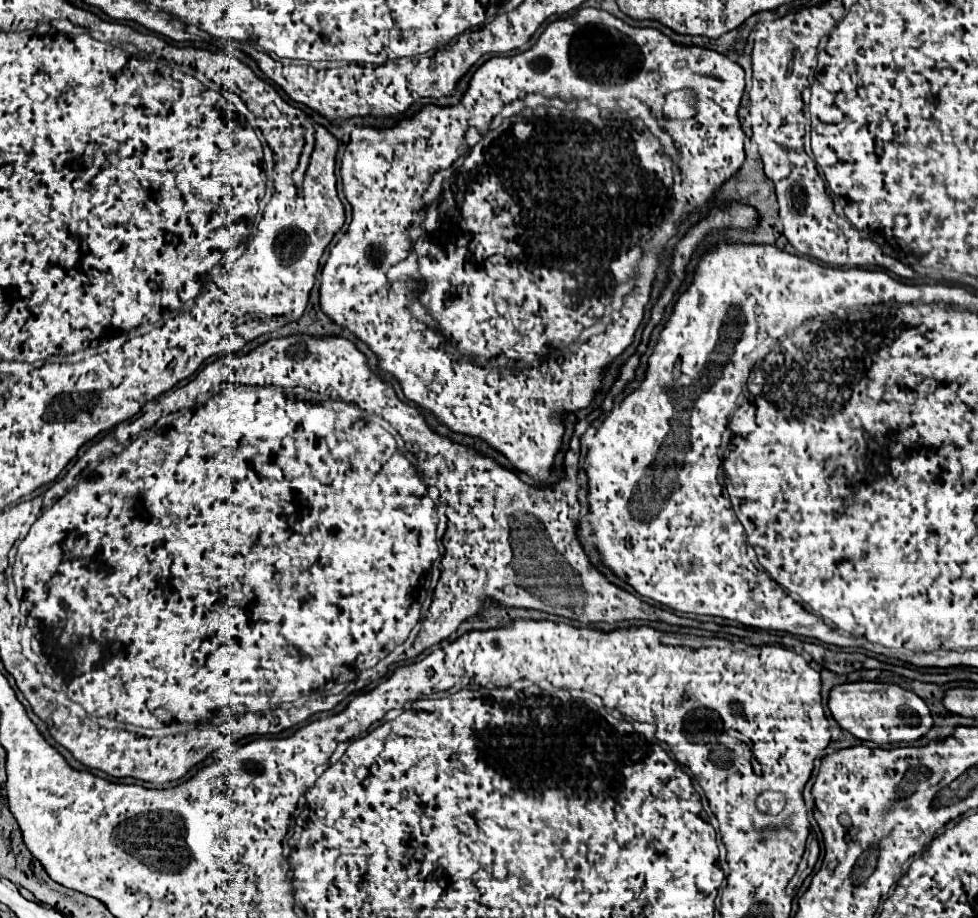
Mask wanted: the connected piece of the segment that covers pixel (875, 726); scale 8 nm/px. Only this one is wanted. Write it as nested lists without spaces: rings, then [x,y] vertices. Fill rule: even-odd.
[[[856,681],[836,685],[828,695],[828,709],[834,721],[844,731],[876,745],[916,741],[932,727],[932,715],[928,711],[928,705],[914,691],[908,691],[896,683]]]

